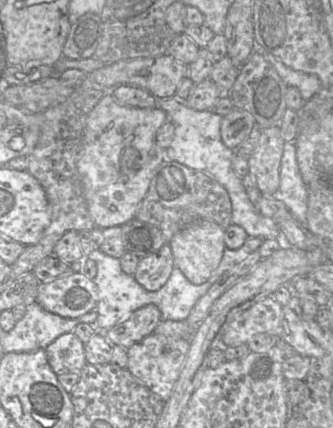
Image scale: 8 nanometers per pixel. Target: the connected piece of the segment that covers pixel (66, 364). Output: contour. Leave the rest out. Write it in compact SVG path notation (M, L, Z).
M73 331L60 335L44 350L49 365L57 375L80 373L87 365L84 343Z

